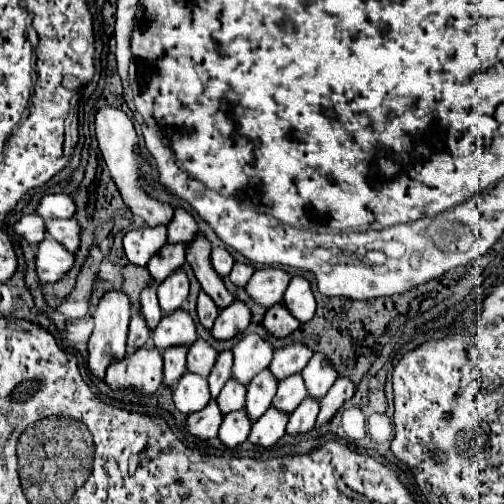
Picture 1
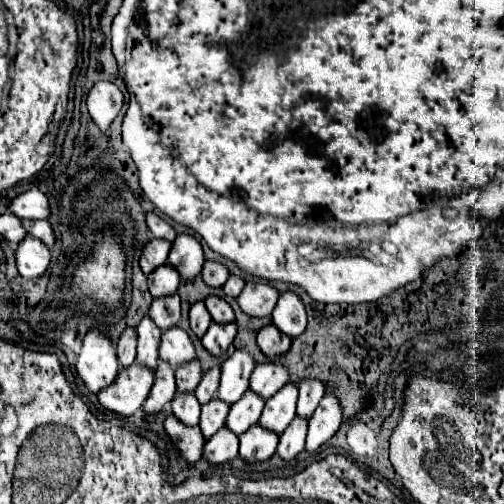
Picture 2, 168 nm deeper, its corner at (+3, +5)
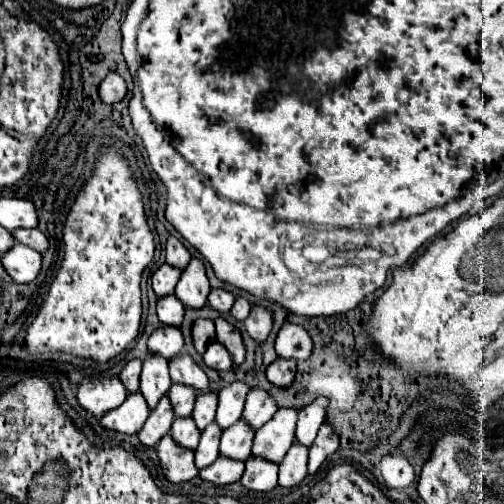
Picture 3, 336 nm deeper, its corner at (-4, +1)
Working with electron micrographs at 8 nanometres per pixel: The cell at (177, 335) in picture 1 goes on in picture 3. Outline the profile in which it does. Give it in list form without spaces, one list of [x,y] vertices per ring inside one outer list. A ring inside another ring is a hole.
[[[182,354],[176,362],[170,362],[170,378],[174,384],[190,386],[196,392],[208,392],[208,378],[204,370],[188,354]]]

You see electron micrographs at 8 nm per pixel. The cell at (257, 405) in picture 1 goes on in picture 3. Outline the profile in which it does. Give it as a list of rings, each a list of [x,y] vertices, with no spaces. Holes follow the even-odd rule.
[[[236,422],[236,426],[230,426],[228,430],[222,432],[220,456],[246,462],[250,458],[252,438],[254,438],[254,430],[248,430],[248,426],[244,426],[244,422]]]

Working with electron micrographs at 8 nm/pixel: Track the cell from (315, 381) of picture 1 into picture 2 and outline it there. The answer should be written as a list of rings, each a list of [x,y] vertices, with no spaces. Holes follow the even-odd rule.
[[[303,378],[299,382],[299,402],[297,402],[297,414],[303,418],[311,418],[315,412],[319,400],[325,394],[325,384],[319,378]]]

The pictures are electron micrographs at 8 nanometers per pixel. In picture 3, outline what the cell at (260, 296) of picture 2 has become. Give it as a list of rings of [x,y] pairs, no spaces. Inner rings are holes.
[[[262,306],[252,308],[250,318],[244,320],[244,326],[246,326],[248,336],[250,336],[254,342],[262,344],[262,342],[268,338],[270,330],[272,330],[272,314],[270,314],[270,310],[266,310],[266,308],[262,308]]]

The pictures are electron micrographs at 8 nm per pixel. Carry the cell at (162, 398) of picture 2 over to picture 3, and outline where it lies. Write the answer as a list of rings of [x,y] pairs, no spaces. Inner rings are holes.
[[[168,396],[162,398],[162,402],[156,406],[154,412],[150,412],[146,424],[142,426],[142,430],[138,432],[138,440],[142,446],[146,448],[156,448],[158,442],[162,440],[162,436],[168,434],[170,426],[172,426],[174,414],[172,414],[172,406],[168,402]]]

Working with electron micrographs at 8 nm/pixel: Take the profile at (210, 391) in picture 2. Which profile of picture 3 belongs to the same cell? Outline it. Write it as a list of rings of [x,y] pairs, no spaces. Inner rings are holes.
[[[208,392],[208,394],[198,394],[196,396],[196,404],[194,404],[194,412],[192,418],[196,422],[196,428],[202,432],[208,424],[214,422],[214,414],[216,414],[216,392]]]

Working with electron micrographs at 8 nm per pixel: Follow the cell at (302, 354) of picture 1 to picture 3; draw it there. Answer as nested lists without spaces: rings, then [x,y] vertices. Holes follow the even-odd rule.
[[[250,390],[246,396],[242,418],[252,430],[260,430],[276,412],[276,402],[264,390]]]

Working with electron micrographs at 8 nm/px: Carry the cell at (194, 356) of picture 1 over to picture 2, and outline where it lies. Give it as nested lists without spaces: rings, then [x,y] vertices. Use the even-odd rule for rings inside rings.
[[[199,358],[181,364],[181,366],[175,370],[177,390],[195,390],[197,384],[199,384],[199,380],[201,380],[201,376],[203,376],[203,370],[201,370]]]

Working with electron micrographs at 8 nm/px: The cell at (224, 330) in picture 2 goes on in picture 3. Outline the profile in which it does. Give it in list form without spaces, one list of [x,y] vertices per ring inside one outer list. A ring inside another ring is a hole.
[[[214,342],[212,346],[208,346],[208,350],[204,354],[204,364],[212,370],[224,372],[224,370],[232,368],[232,358],[228,358],[228,352],[218,342]]]

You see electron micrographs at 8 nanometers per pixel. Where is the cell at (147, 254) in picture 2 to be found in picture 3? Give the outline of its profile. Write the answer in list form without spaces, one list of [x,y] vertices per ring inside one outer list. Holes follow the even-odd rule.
[[[162,264],[154,276],[152,276],[152,290],[158,298],[164,298],[164,296],[172,296],[174,294],[174,288],[180,280],[180,270],[176,270],[174,266],[168,266],[168,264]]]

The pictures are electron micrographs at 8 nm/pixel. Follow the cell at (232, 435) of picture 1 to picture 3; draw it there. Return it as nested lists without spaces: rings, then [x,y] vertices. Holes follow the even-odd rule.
[[[218,458],[212,466],[204,468],[198,476],[206,482],[226,486],[232,482],[238,482],[244,474],[244,464],[242,462],[232,462],[230,458]]]

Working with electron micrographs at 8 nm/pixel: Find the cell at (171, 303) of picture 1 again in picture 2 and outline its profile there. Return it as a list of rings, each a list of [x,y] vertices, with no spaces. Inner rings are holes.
[[[175,292],[175,294],[163,296],[163,298],[153,298],[149,314],[161,330],[167,330],[169,326],[179,324],[179,316],[181,316],[181,298],[179,298],[179,294]]]

